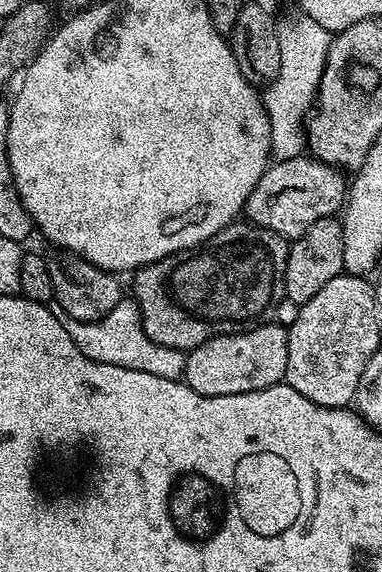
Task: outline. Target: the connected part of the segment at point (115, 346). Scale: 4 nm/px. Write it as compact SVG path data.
M124 299L104 315L99 321L81 321L72 319L68 311L57 310L62 326L72 335L76 347L88 355L88 359L108 363L116 367L128 367L132 371L144 371L148 375L160 375L160 379L179 380L186 372L186 353L173 349L149 337L142 326L142 316L133 299Z

